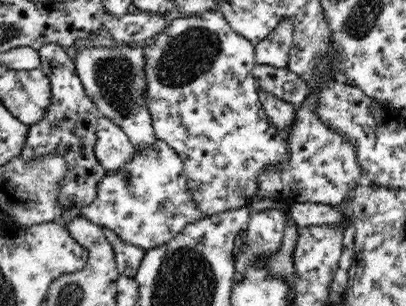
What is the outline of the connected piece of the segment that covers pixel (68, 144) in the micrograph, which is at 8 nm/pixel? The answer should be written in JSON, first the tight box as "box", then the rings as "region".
{"box":[22,43,105,210],"region":[[[50,43],[41,46],[38,50],[41,56],[41,63],[39,68],[47,74],[50,81],[50,87],[52,87],[52,102],[50,106],[46,108],[46,114],[40,122],[36,124],[28,125],[28,134],[25,142],[26,148],[22,152],[22,156],[27,162],[32,160],[40,160],[44,156],[50,156],[50,154],[58,154],[61,158],[64,158],[67,163],[66,174],[64,178],[60,180],[60,188],[58,188],[58,203],[62,207],[66,207],[66,210],[74,208],[82,208],[88,206],[90,202],[96,200],[96,194],[98,194],[98,184],[100,178],[104,176],[105,170],[94,153],[94,146],[96,146],[96,128],[101,117],[96,109],[96,105],[90,101],[90,98],[86,97],[86,90],[83,88],[80,77],[76,74],[76,69],[72,58],[68,56],[66,50],[60,45]]]}

